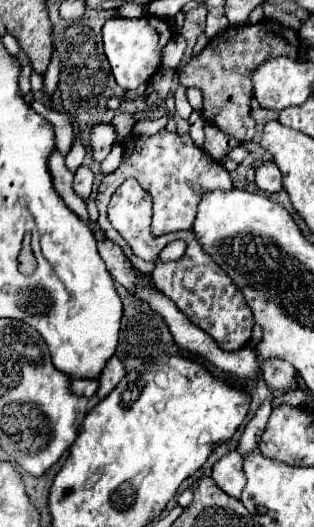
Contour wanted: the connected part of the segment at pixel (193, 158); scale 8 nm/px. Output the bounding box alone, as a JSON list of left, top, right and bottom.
[98,131,232,271]

